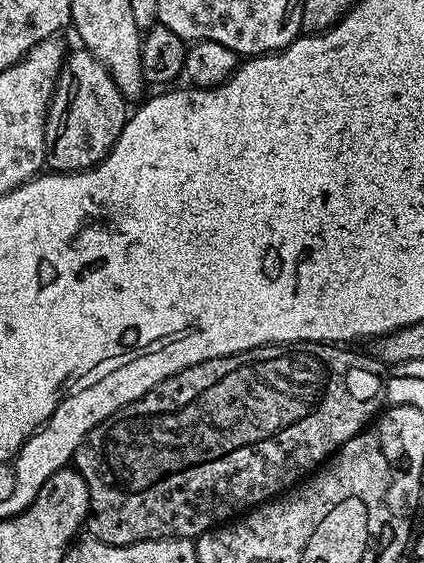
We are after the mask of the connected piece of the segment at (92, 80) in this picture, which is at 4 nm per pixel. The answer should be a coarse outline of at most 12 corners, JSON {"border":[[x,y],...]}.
{"border":[[91,52],[67,56],[48,105],[44,157],[88,171],[129,108]]}

